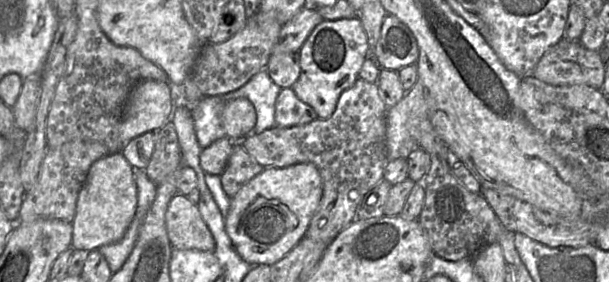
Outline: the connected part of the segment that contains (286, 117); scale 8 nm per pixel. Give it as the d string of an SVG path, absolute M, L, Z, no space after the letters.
M282 88L275 102L276 126L305 125L317 119L313 107L300 100L292 88Z

